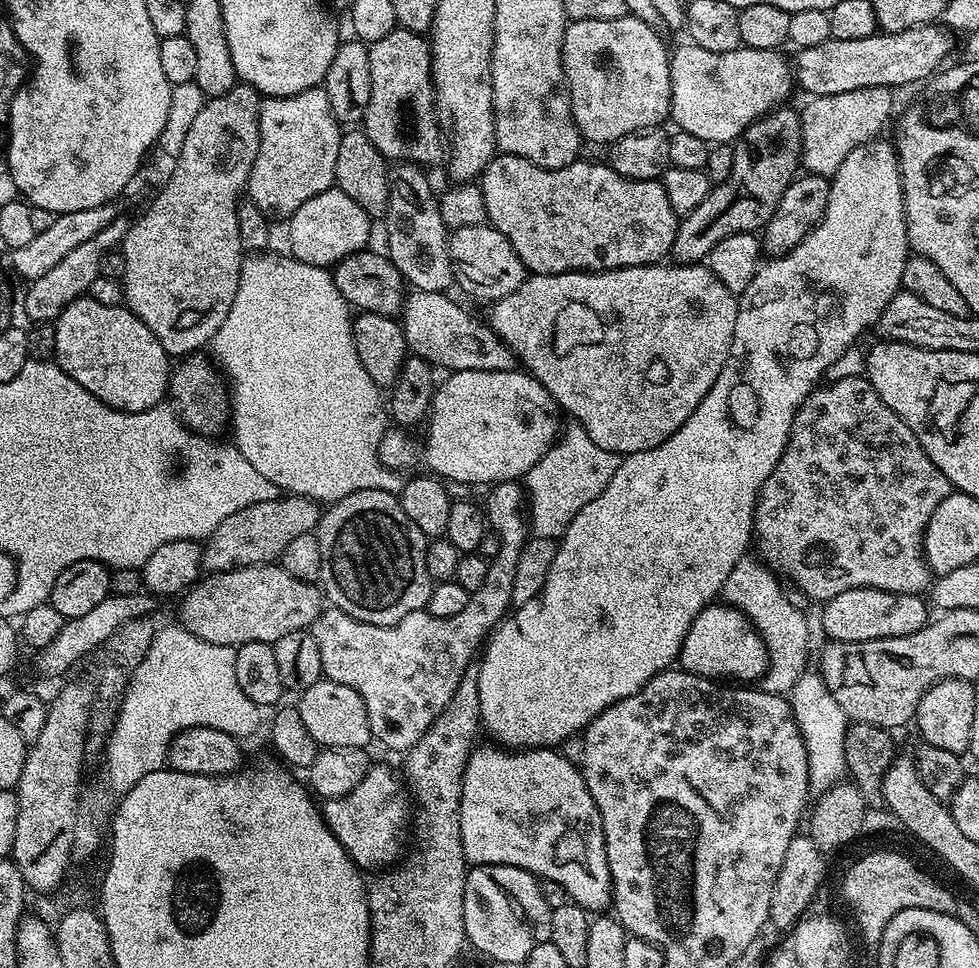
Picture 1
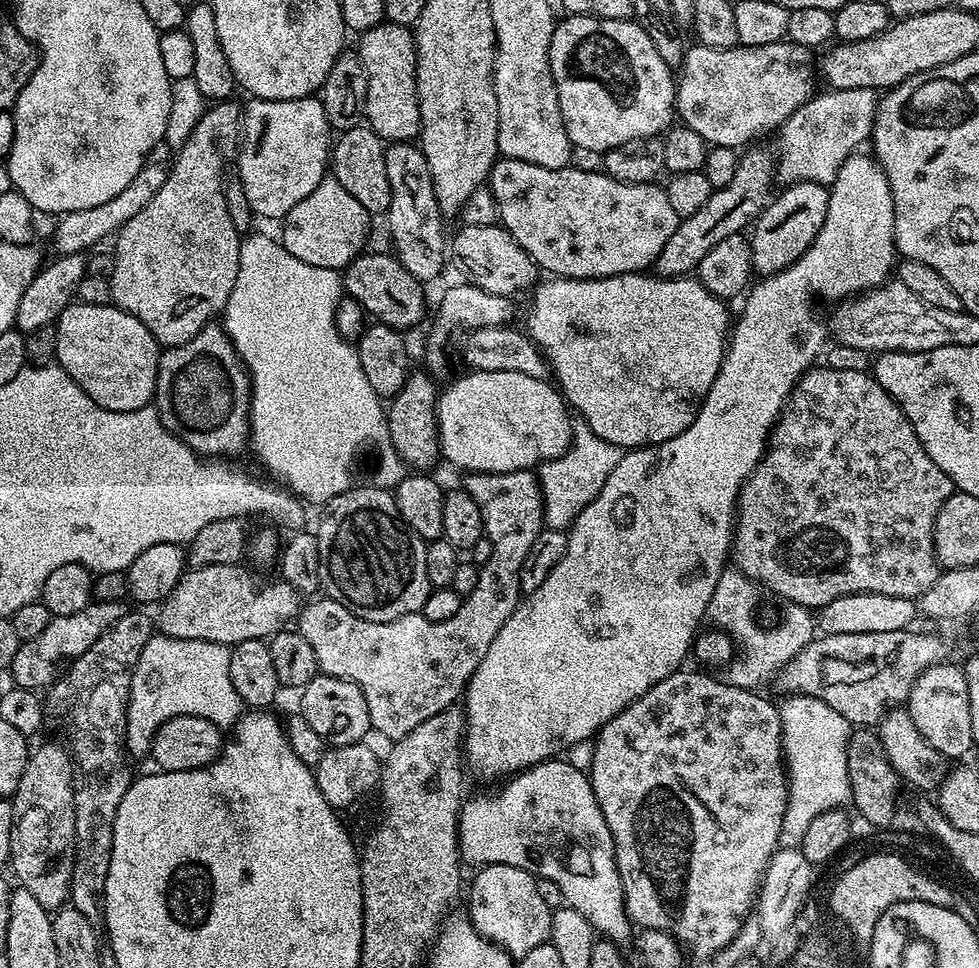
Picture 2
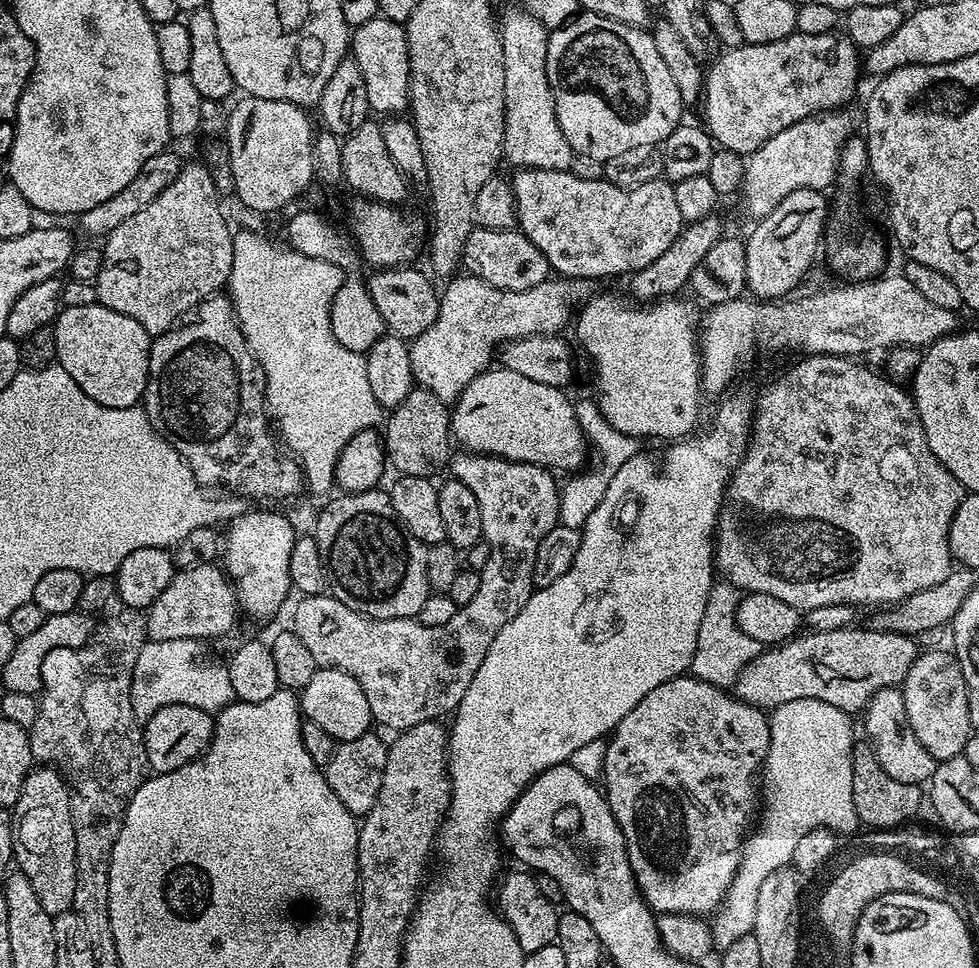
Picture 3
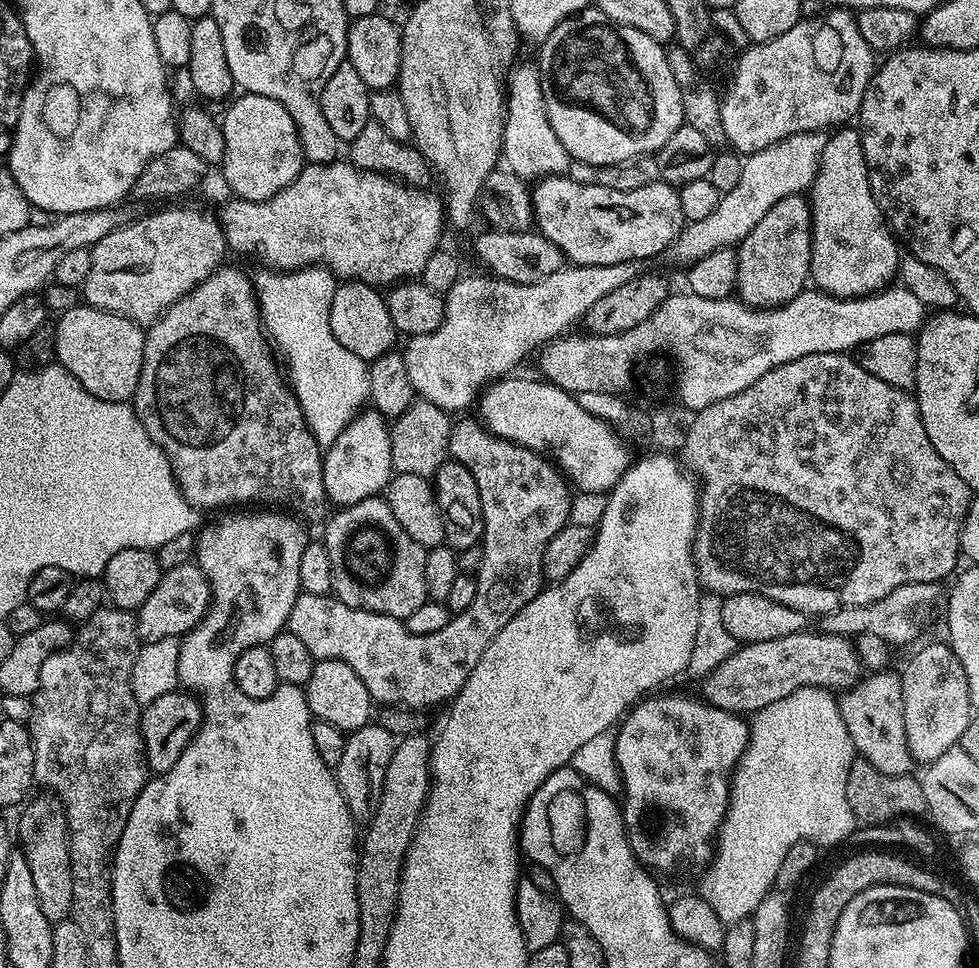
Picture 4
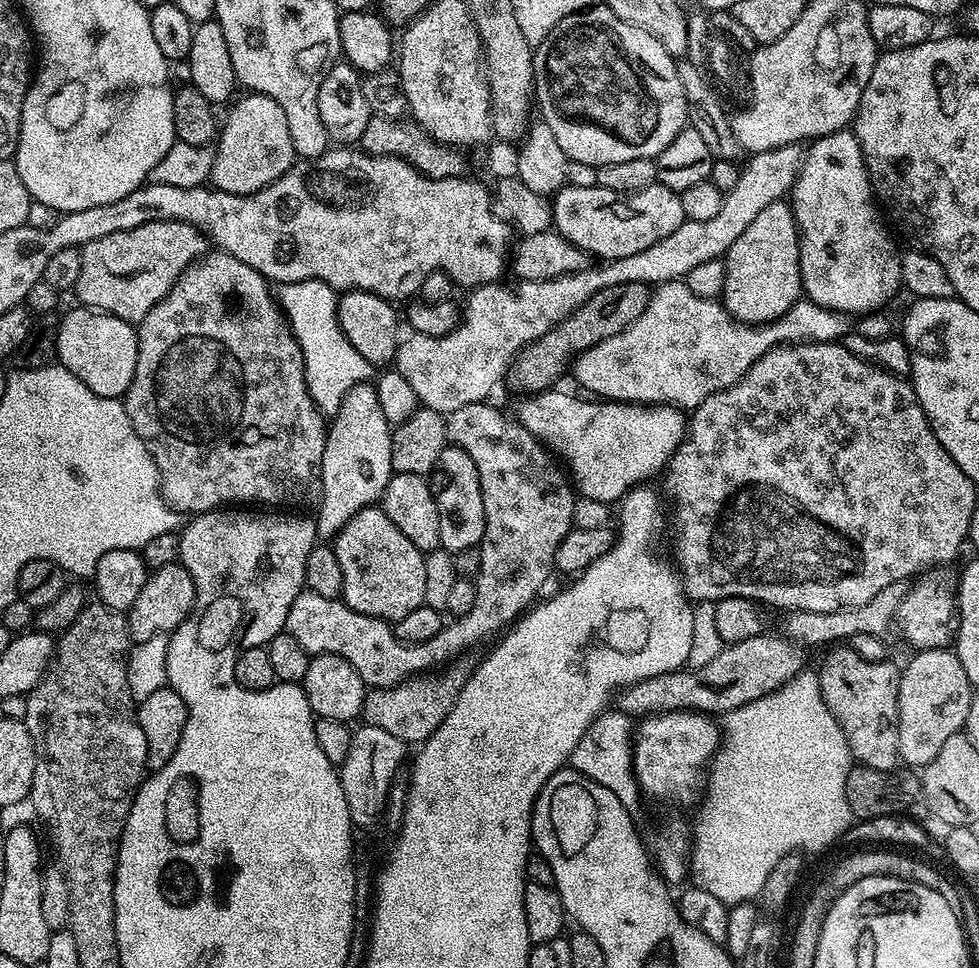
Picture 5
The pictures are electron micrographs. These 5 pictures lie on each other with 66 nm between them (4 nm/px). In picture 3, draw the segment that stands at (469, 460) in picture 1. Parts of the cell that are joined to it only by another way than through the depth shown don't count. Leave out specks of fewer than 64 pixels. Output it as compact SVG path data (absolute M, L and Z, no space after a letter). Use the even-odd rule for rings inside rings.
M489 367L454 402L451 414L455 443L470 452L537 464L557 473L575 473L585 467L590 445L576 417L573 401L564 395L561 389L542 386L542 382L514 374L514 370Z

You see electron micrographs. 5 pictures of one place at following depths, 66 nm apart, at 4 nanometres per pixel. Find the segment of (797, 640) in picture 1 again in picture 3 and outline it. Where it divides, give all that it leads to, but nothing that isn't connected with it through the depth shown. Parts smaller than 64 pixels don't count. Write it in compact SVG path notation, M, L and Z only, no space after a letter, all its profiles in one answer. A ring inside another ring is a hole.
M718 580L712 584L698 630L698 646L695 647L694 658L689 668L691 675L698 676L704 681L717 683L727 666L729 677L734 678L754 657L760 655L762 645L746 636L737 626L736 608L741 597L739 589L733 587L728 581Z

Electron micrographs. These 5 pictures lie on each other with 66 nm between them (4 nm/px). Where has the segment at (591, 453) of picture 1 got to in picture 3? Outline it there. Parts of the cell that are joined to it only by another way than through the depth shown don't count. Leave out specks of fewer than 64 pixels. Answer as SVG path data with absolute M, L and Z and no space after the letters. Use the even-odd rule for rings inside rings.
M588 398L588 400L580 401L577 399L574 407L584 436L594 449L595 455L596 452L600 455L600 465L597 468L585 467L583 470L569 475L565 479L568 481L560 484L559 523L571 528L583 529L586 518L590 518L590 514L594 514L594 509L598 507L598 502L602 502L602 497L606 494L606 486L610 486L610 478L614 478L614 474L628 459L642 451L642 444L637 437L627 436L614 430L614 426L610 426L610 422L602 414L600 405L596 403L595 399Z

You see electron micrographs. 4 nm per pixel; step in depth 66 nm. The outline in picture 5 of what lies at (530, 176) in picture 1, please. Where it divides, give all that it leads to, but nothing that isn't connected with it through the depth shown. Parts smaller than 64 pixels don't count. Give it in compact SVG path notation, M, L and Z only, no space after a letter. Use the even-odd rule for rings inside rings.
M659 182L629 196L599 186L587 188L568 184L550 201L555 231L600 260L630 258L630 254L638 254L638 250L662 242L662 238L674 234L685 222L680 193L664 188Z

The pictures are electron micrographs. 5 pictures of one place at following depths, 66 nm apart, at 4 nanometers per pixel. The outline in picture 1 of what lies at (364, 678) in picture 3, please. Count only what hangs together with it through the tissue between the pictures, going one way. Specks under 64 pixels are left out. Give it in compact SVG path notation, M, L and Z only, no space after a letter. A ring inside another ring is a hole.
M515 480L491 485L487 492L482 507L487 527L500 539L498 554L489 563L486 582L470 593L466 606L454 618L434 618L421 610L406 614L402 622L387 628L367 624L328 606L311 626L314 642L322 653L324 676L359 694L366 706L372 740L393 748L397 754L414 746L438 714L446 710L462 682L462 674L466 674L466 666L474 663L490 633L513 607L514 570L518 570L520 552L530 539L526 492Z

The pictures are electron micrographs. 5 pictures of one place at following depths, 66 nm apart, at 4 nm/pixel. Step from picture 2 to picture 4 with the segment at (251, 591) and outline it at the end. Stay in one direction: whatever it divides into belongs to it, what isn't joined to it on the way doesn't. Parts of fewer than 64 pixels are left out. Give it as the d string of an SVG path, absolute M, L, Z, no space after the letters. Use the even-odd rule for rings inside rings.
M189 562L167 569L161 575L158 586L154 586L154 594L150 594L150 598L146 598L135 613L136 629L141 641L149 644L158 642L158 638L183 638L207 614L211 602L212 591L199 564Z

